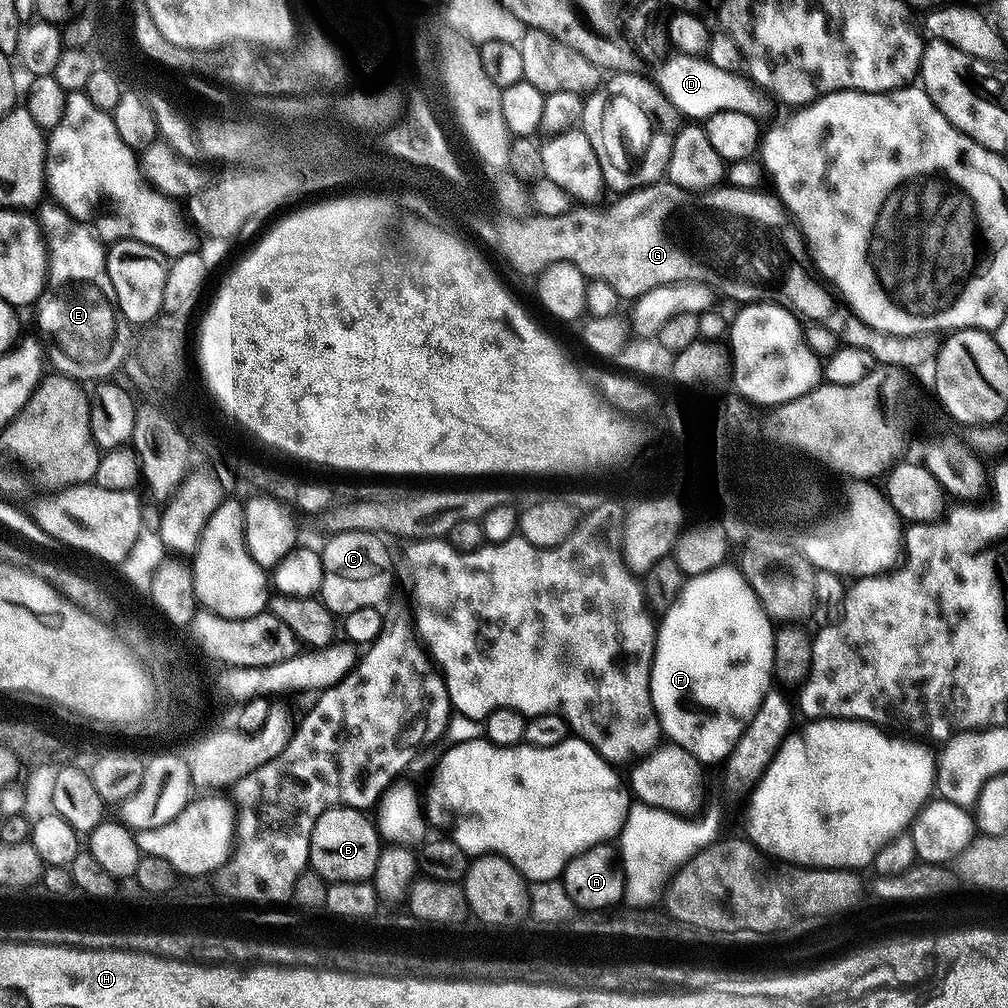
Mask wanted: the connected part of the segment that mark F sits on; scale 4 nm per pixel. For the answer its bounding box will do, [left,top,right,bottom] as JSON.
[650,566,774,766]

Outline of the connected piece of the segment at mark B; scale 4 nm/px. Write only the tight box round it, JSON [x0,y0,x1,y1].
[308,808,382,883]

